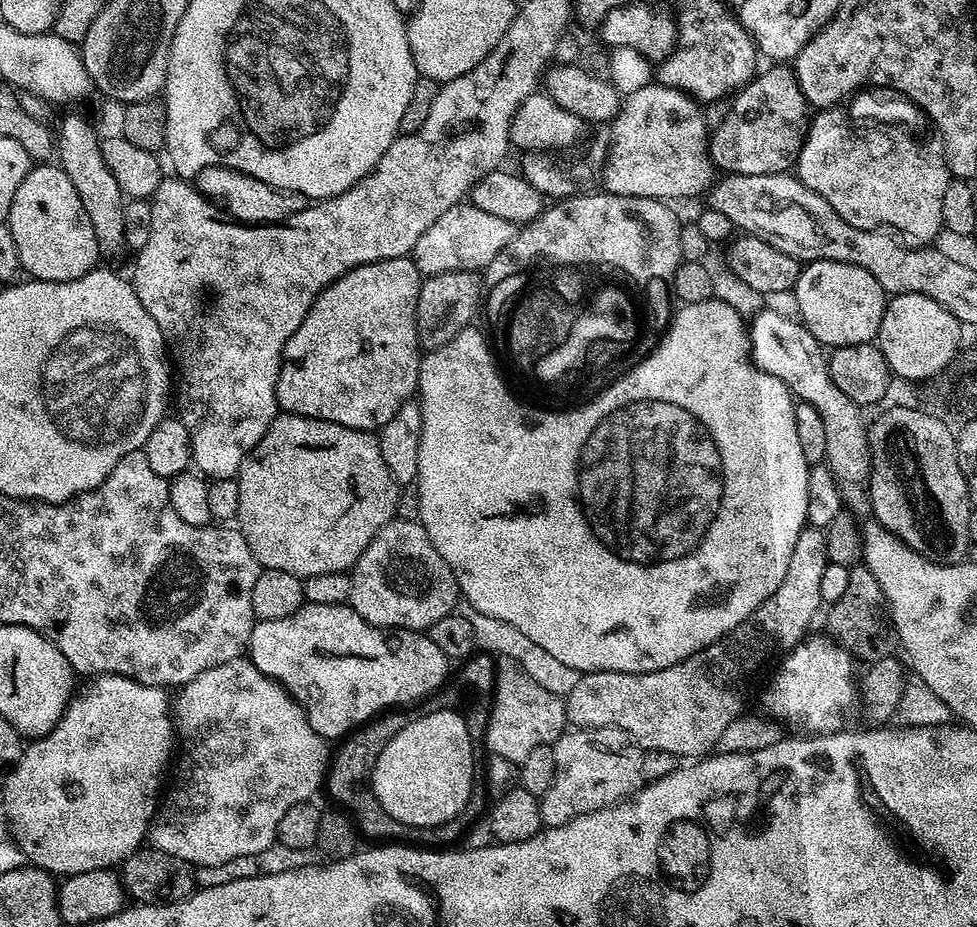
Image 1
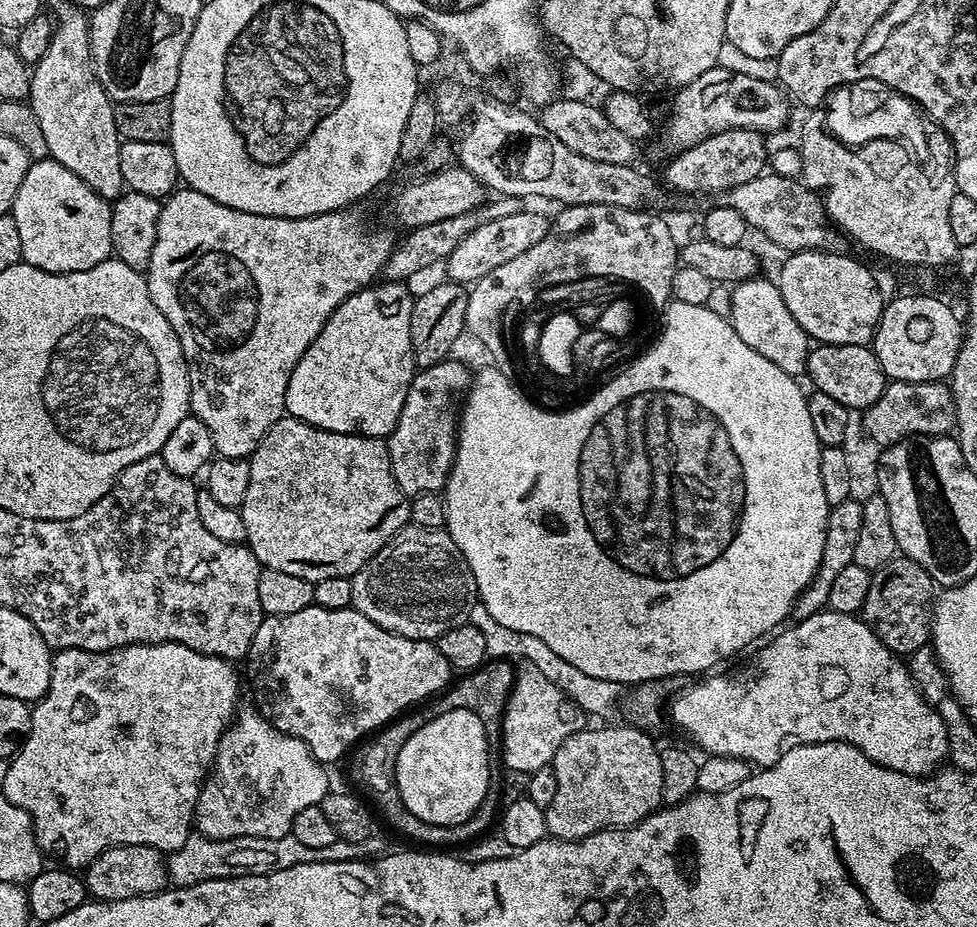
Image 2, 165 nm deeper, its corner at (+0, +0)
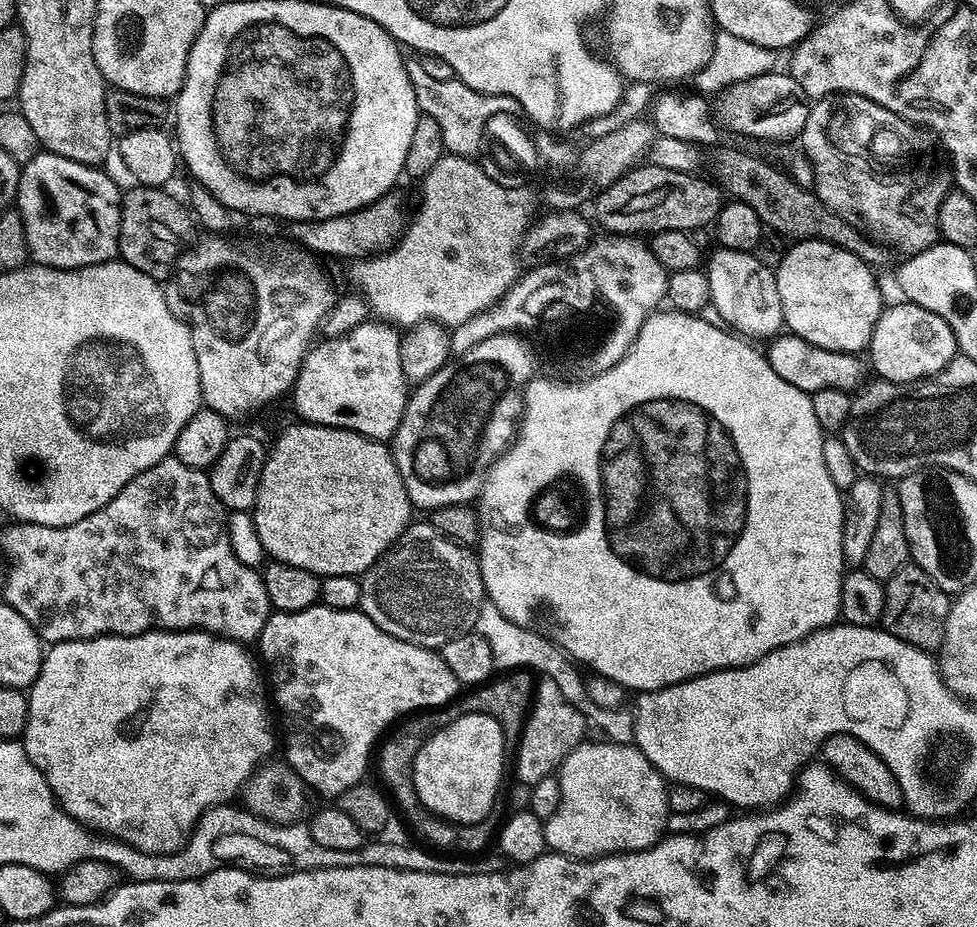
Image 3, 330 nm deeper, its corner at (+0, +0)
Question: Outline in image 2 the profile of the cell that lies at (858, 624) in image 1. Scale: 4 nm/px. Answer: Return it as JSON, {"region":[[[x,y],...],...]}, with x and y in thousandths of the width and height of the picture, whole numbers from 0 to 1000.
{"region":[[[918,602],[893,618],[890,641],[882,657],[882,668],[894,684],[910,701],[922,710],[945,700],[951,694],[954,680],[954,653],[956,629],[949,615],[934,604]]]}

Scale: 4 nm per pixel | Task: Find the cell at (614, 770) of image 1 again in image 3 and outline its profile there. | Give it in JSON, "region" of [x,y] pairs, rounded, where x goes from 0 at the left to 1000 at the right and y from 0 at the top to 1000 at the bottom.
{"region":[[[613,797],[607,803],[595,800],[573,823],[571,840],[575,848],[575,865],[571,865],[571,874],[567,874],[567,878],[563,878],[563,882],[557,886],[561,915],[570,923],[604,928],[633,919],[655,919],[658,915],[667,915],[682,901],[686,850],[680,836],[663,821],[661,813],[657,813],[650,802],[633,803],[629,798]]]}

